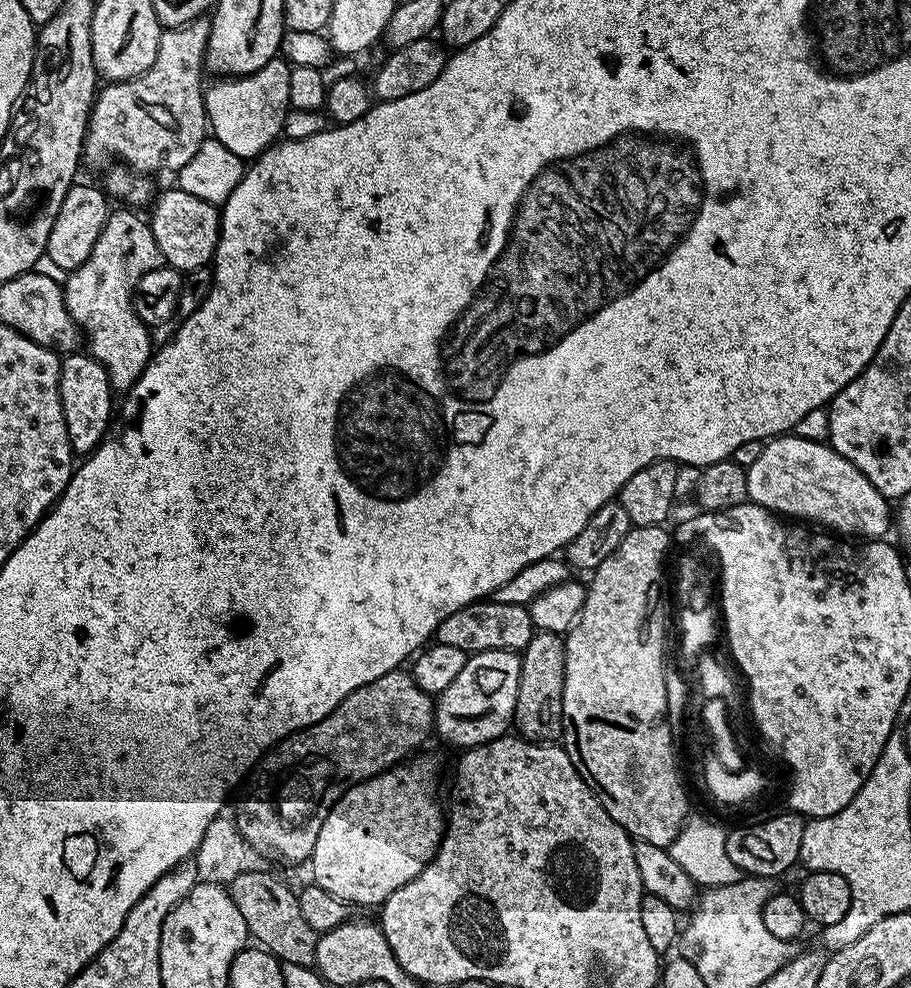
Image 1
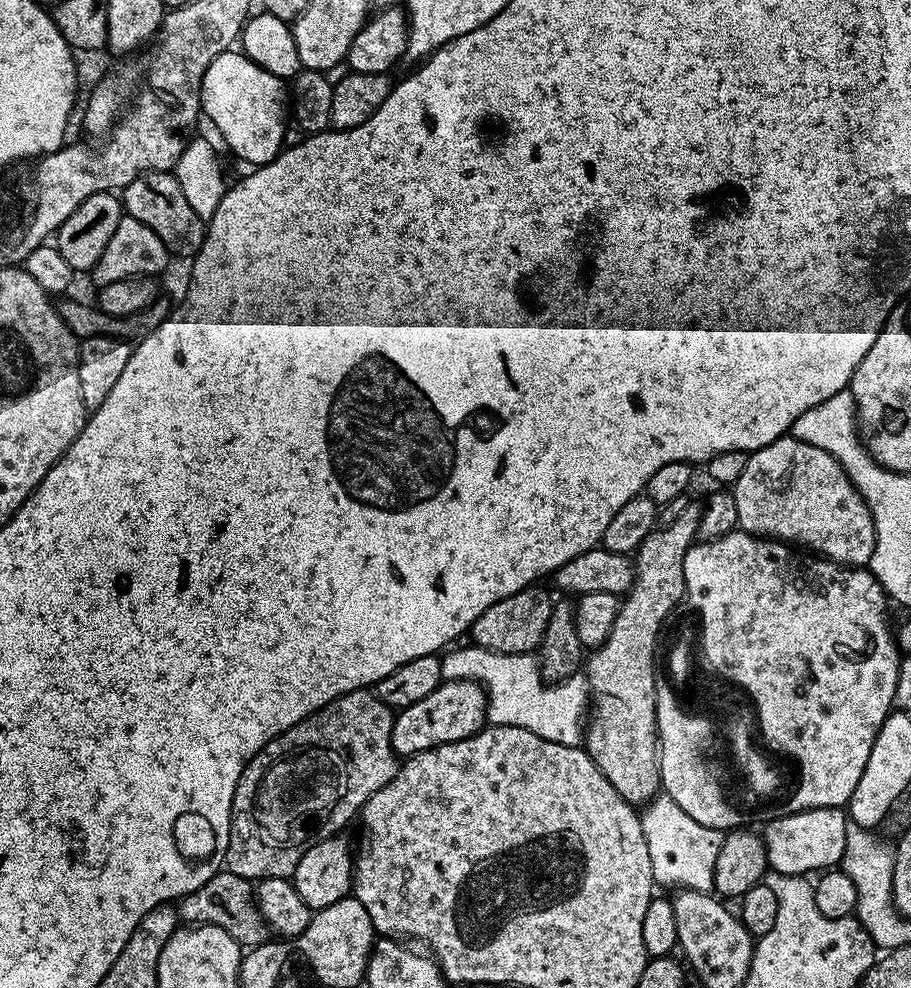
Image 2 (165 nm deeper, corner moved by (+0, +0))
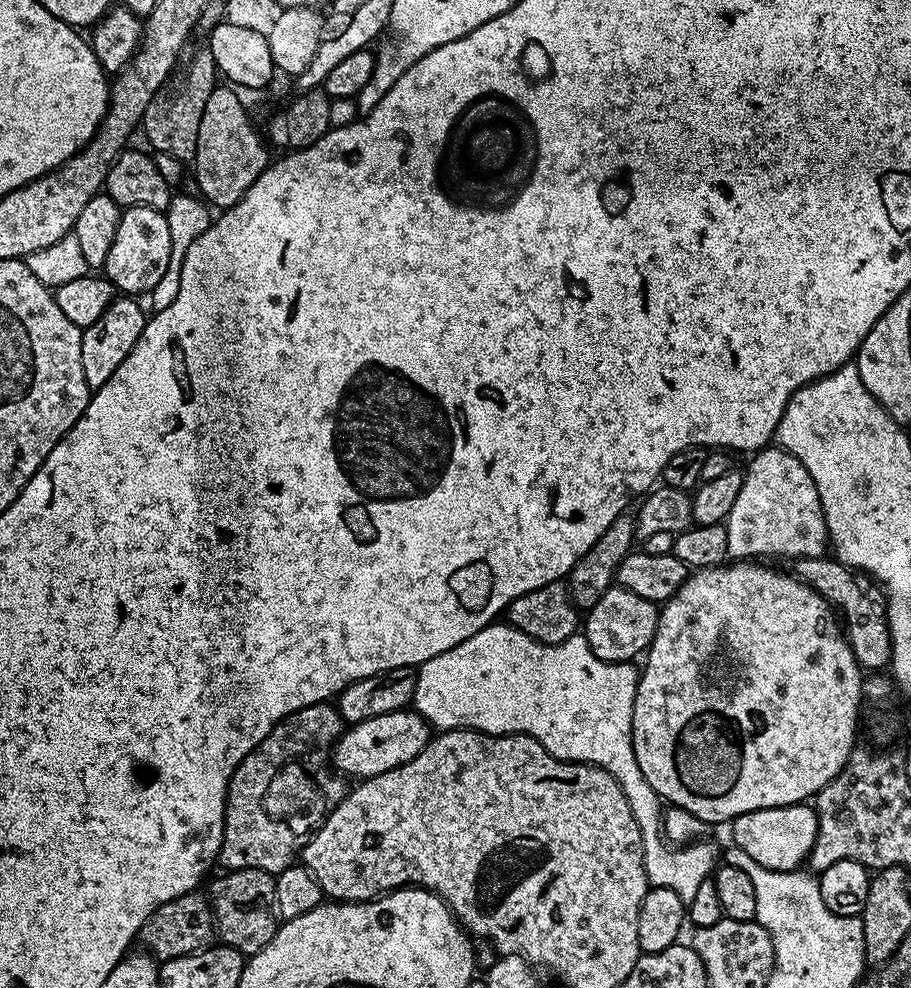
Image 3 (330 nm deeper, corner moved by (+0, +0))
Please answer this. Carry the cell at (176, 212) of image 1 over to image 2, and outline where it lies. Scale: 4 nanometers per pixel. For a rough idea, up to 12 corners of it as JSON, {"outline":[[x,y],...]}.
{"outline":[[171,171],[142,172],[122,189],[127,215],[173,257],[200,251],[205,221]]}

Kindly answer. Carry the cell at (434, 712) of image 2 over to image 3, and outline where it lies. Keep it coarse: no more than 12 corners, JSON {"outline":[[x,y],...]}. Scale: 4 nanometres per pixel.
{"outline":[[415,710],[341,731],[330,764],[369,780],[418,758],[433,735]]}

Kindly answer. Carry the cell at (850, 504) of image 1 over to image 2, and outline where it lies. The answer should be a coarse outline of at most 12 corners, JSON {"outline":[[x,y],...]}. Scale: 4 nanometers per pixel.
{"outline":[[793,436],[749,455],[743,532],[867,567],[873,516],[832,455]]}

